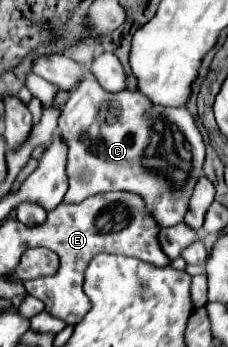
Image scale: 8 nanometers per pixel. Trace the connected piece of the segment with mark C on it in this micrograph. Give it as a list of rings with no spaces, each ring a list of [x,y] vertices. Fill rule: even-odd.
[[[46,55],[38,59],[32,67],[32,71],[50,83],[56,83],[62,89],[74,89],[82,79],[82,83],[70,93],[68,101],[64,103],[62,117],[58,121],[58,135],[68,145],[68,161],[66,161],[66,173],[68,173],[68,191],[64,201],[68,203],[80,203],[90,195],[104,193],[104,191],[128,191],[144,197],[144,205],[148,213],[152,213],[154,221],[160,227],[176,225],[184,219],[188,211],[188,201],[192,197],[192,191],[196,187],[196,181],[202,177],[202,163],[204,163],[204,141],[202,135],[194,123],[194,117],[180,107],[160,107],[152,105],[148,97],[144,97],[140,91],[120,91],[110,93],[100,87],[100,83],[90,77],[90,69],[82,63],[72,61],[66,55]]]

